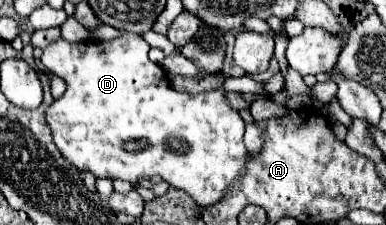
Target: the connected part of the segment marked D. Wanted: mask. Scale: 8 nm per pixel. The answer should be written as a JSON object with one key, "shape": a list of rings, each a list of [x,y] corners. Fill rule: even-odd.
{"shape":[[[120,31],[120,37],[112,39],[112,41],[80,41],[80,43],[68,43],[64,39],[58,39],[54,41],[52,45],[48,45],[44,49],[44,55],[42,55],[42,63],[48,71],[56,73],[58,77],[62,77],[66,81],[66,91],[60,99],[56,99],[48,109],[46,109],[46,121],[50,125],[50,131],[52,131],[52,139],[56,143],[56,147],[60,149],[60,153],[78,169],[78,171],[90,171],[94,177],[98,179],[122,179],[122,181],[128,181],[132,183],[132,187],[136,187],[142,179],[150,179],[152,175],[160,175],[166,183],[170,183],[172,187],[176,189],[182,189],[186,191],[200,207],[208,207],[208,205],[214,205],[216,201],[222,199],[222,195],[226,193],[228,185],[240,177],[240,173],[244,171],[244,163],[248,159],[248,149],[244,147],[244,141],[242,141],[242,135],[244,135],[244,121],[242,117],[238,115],[236,109],[232,109],[228,105],[228,101],[224,99],[224,91],[222,89],[214,89],[214,91],[208,91],[208,93],[198,93],[198,95],[188,95],[188,93],[178,93],[170,87],[168,83],[168,77],[164,73],[164,69],[156,63],[152,63],[148,59],[148,51],[150,51],[150,45],[144,41],[142,35],[136,35],[136,33],[126,33],[126,31]]]}

